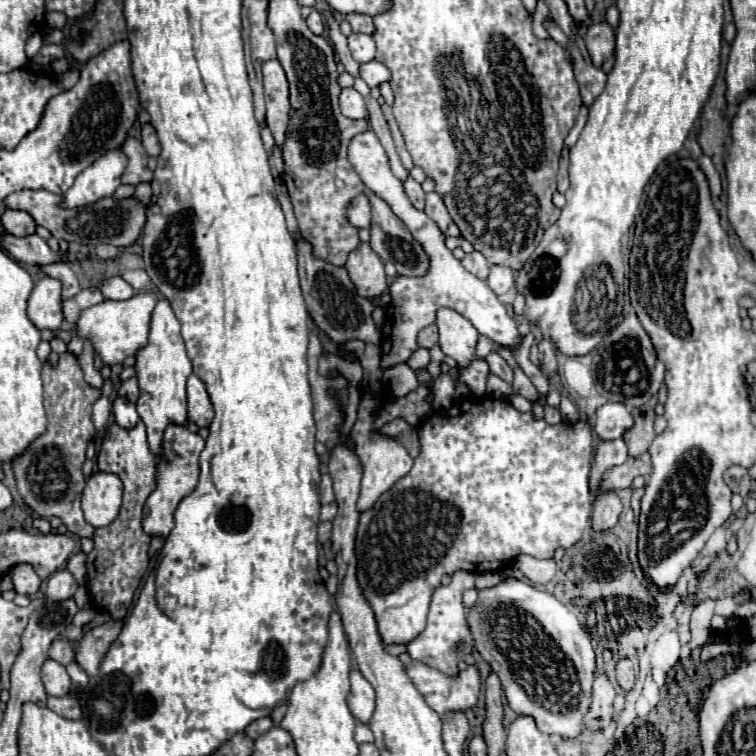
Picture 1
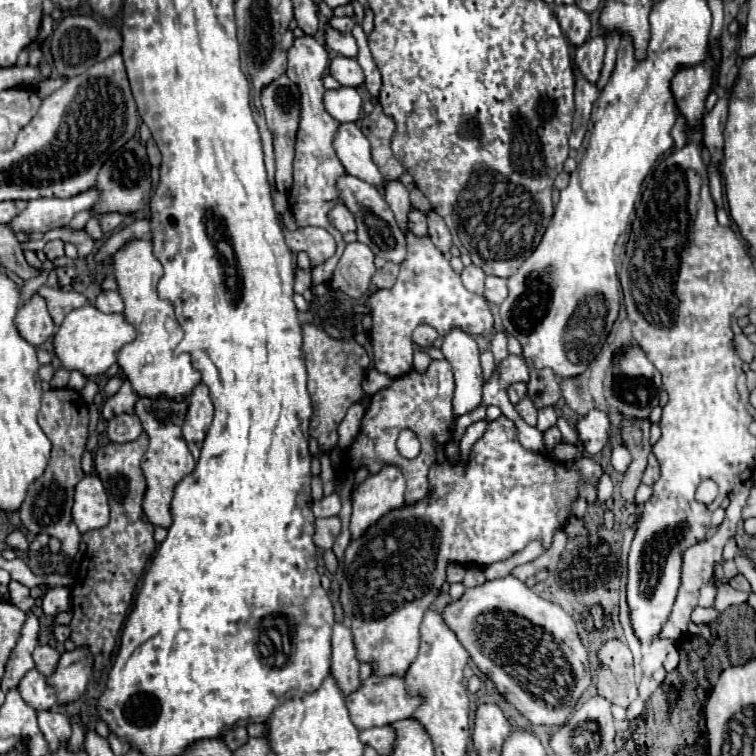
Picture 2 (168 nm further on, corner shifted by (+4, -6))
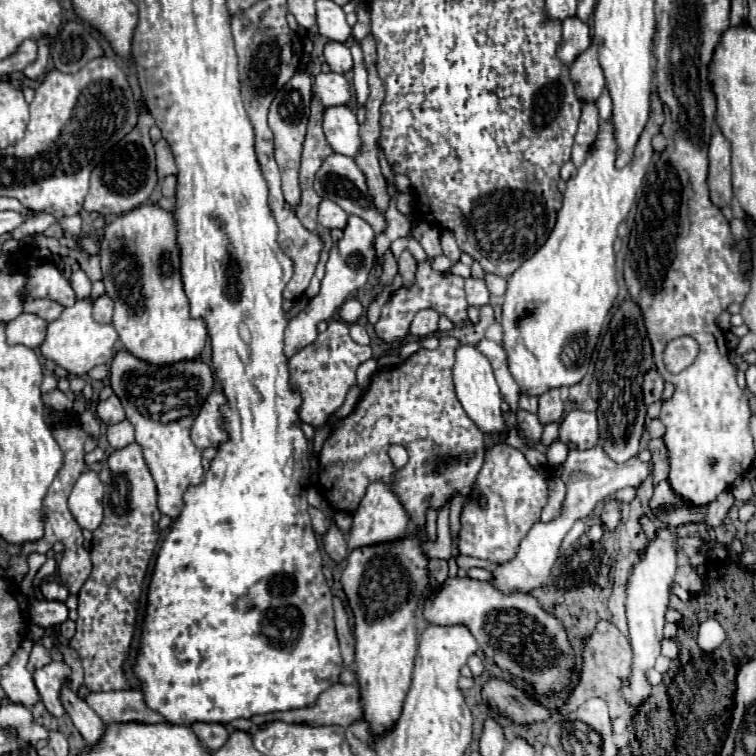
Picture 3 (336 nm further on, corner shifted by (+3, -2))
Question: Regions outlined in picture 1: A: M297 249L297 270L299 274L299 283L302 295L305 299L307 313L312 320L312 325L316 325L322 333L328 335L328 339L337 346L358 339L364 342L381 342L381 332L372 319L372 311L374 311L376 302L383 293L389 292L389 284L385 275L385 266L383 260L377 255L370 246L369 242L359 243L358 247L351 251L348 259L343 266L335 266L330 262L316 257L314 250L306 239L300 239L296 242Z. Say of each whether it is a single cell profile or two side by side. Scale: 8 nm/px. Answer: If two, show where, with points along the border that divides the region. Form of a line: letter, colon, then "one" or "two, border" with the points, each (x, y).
A: two, border (342, 266), (347, 270), (347, 274), (357, 292), (363, 297), (376, 301)

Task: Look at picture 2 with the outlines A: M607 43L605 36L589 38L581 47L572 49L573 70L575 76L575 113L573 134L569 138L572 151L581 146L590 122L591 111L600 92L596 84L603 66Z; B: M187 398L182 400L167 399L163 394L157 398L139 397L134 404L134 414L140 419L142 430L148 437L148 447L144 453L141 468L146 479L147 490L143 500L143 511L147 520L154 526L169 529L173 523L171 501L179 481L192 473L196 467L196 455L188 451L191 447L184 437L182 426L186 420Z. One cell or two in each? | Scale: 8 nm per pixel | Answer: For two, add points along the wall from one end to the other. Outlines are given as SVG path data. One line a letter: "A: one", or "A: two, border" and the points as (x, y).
A: two, border (573, 66), (583, 75), (594, 84)
B: one

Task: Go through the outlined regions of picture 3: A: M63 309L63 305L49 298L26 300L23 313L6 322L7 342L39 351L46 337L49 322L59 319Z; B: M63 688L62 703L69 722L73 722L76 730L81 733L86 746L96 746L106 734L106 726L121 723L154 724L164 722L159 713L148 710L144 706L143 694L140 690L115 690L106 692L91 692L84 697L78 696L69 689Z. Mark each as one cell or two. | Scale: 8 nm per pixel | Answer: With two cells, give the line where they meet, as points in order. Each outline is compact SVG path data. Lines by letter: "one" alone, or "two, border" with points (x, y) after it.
A: two, border (23, 312), (32, 312), (48, 322)
B: two, border (83, 697), (86, 704), (106, 725)

